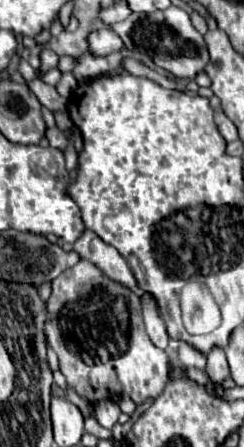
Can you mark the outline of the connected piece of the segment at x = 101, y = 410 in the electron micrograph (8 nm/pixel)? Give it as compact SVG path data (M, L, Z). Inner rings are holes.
M106 399L106 401L96 403L96 419L98 419L98 423L102 427L112 429L116 425L118 417L120 417L120 409L118 409L118 405L114 401Z

